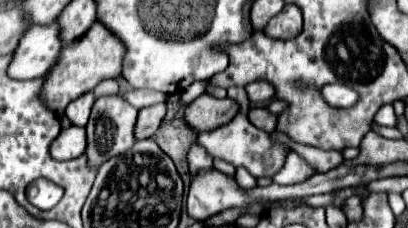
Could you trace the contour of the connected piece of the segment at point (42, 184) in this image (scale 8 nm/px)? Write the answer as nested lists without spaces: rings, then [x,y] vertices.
[[[38,178],[28,186],[26,196],[28,196],[28,202],[36,202],[36,206],[46,206],[46,210],[50,210],[64,196],[64,188],[54,184],[52,180]]]

